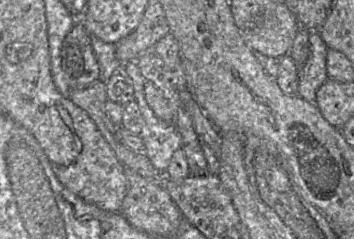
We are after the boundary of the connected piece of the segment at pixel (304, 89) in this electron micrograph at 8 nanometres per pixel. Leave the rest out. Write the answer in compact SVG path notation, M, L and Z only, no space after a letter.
M310 31L309 55L305 63L298 67L298 96L305 101L314 102L318 88L325 82L327 46L318 31Z

